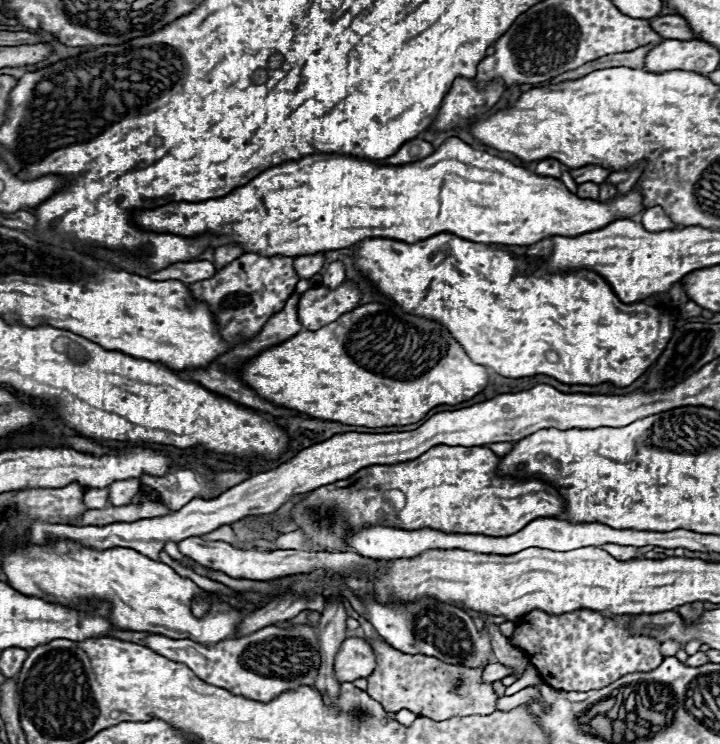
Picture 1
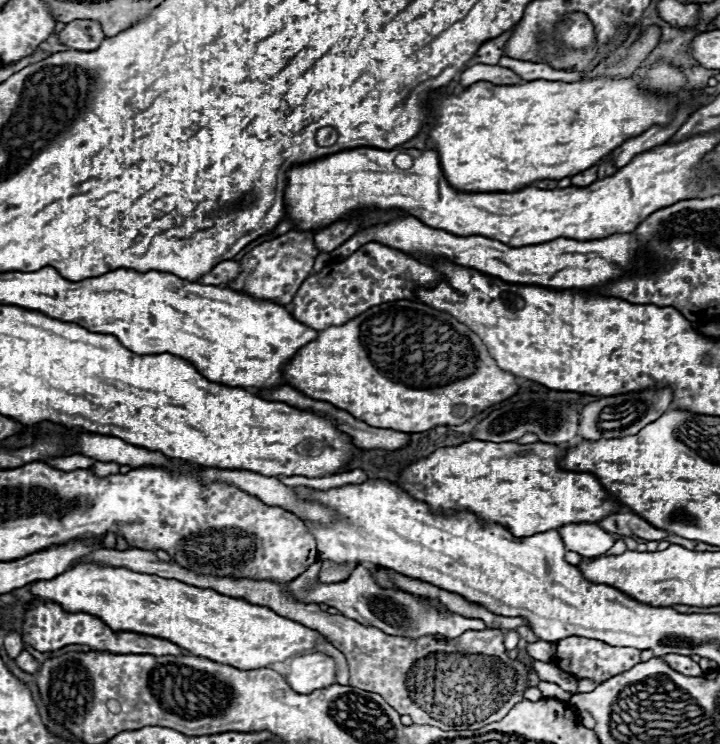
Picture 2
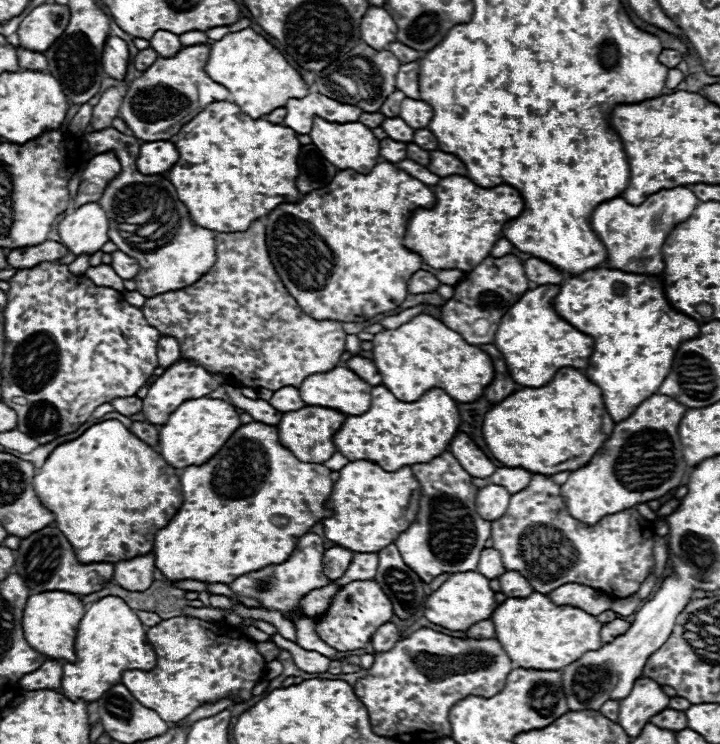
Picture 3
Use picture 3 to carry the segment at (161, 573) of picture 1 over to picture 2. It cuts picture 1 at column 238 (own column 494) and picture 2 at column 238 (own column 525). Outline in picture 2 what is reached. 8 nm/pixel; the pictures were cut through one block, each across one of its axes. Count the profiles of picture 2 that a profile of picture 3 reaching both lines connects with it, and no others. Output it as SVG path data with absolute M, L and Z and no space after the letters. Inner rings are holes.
M82 562L52 580L38 580L30 588L42 602L56 602L66 612L84 612L100 618L112 630L138 632L170 640L196 656L228 664L240 670L258 670L282 662L298 652L312 652L320 636L290 618L278 616L266 606L256 606L244 598L222 596L216 590L188 586L178 580L140 574L128 568Z

